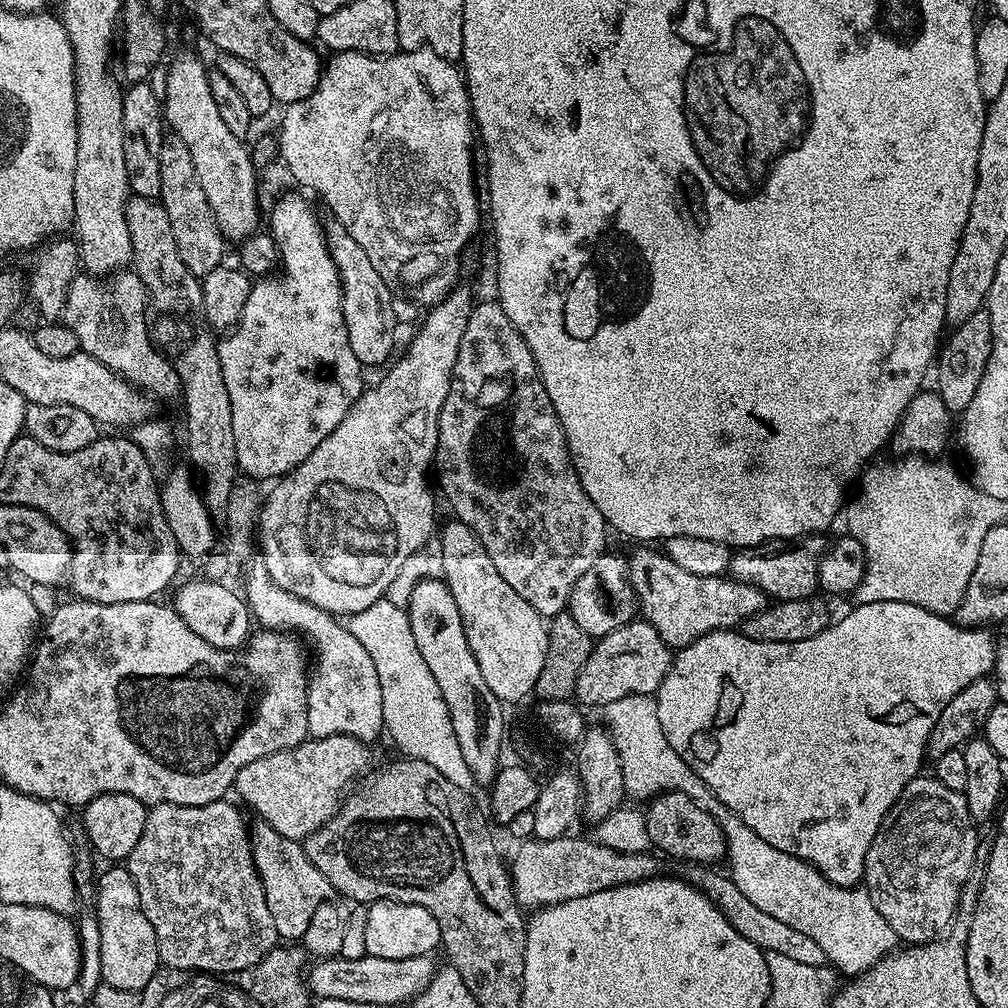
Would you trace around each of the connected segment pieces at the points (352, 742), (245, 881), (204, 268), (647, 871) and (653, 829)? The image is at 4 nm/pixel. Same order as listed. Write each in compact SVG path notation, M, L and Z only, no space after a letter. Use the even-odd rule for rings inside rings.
M318 736L303 740L298 746L266 754L266 758L258 758L258 762L244 766L236 775L235 795L240 795L260 815L257 817L274 826L278 834L291 840L307 841L310 834L320 831L321 826L339 811L346 793L369 771L368 748L365 741L355 740L353 736Z
M223 799L210 802L206 806L151 805L148 808L146 830L142 830L142 838L138 838L138 846L134 846L134 850L126 861L127 870L138 886L138 898L142 902L142 910L146 914L146 918L150 918L150 926L154 926L154 934L158 938L161 965L180 968L187 974L227 974L232 971L246 970L259 962L270 949L277 947L278 944L274 918L270 918L270 906L266 906L262 878L254 866L249 825L247 823L244 825L243 814L234 805L228 803L227 799Z
M175 134L165 135L158 154L158 166L162 174L162 190L158 199L170 218L170 230L174 230L178 254L182 254L182 262L186 262L186 270L190 270L190 274L203 278L210 274L210 270L225 263L226 241L210 210L210 202L206 202L206 190L202 190L202 182L198 182L194 158L190 158L190 146Z
M576 834L553 840L529 838L517 848L520 849L516 857L510 860L510 875L516 902L524 910L548 908L551 904L570 902L570 898L586 898L586 894L598 894L598 890L636 884L640 880L652 879L661 871L651 851L610 850L592 838L579 840Z
M663 792L652 797L647 806L650 838L657 849L660 847L666 855L676 860L705 866L715 865L715 860L725 859L727 843L718 822L706 810L700 809L692 796L682 792Z

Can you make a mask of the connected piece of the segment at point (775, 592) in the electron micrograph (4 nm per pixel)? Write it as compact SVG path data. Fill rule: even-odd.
M813 534L800 536L797 540L769 540L767 544L758 544L755 548L733 551L728 572L731 579L762 590L765 597L776 602L815 597L820 582L818 566L826 551L824 539L823 535Z

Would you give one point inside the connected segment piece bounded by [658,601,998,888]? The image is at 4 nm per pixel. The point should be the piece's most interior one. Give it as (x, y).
(810, 743)

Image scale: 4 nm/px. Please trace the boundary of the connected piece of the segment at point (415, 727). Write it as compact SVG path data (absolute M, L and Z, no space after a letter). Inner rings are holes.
M385 598L366 606L366 610L353 612L347 617L346 626L350 634L362 642L366 654L374 661L374 670L378 670L386 736L404 751L401 753L405 757L430 762L430 766L434 766L438 774L450 778L454 786L471 789L474 781L470 766L462 756L446 698L442 698L442 690L438 690L438 682L434 682L434 674L430 674L430 666L426 666L426 658L422 658L418 642L414 642L407 611Z

